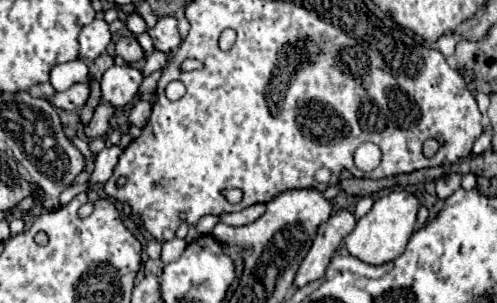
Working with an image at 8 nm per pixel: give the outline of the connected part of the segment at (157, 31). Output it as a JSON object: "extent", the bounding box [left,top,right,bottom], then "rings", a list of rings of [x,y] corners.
{"extent":[146,16,180,52],"rings":[[[162,16],[158,18],[154,28],[146,30],[152,38],[152,44],[156,50],[162,52],[170,52],[174,48],[180,46],[180,34],[178,34],[178,26],[176,26],[176,18],[174,16]]]}

